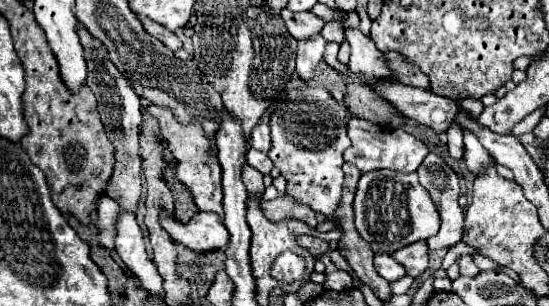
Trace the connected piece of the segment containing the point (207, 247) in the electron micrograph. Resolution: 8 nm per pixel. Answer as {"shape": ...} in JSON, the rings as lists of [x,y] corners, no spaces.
{"shape":[[[164,212],[160,218],[160,224],[168,230],[172,240],[184,244],[192,252],[202,254],[222,250],[230,240],[224,222],[218,220],[214,212],[198,212],[188,224],[176,222],[168,212]]]}

